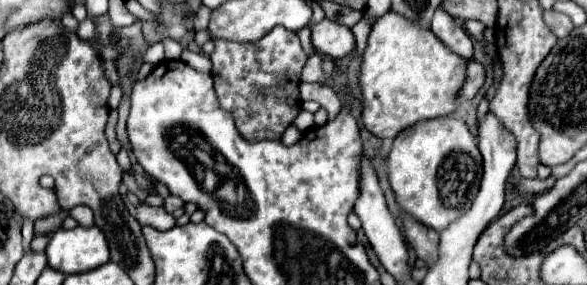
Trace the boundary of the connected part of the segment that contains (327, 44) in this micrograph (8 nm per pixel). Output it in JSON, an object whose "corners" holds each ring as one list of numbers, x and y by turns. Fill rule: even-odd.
{"corners":[[323,19,321,23,311,23,309,29,311,29,311,43,315,51,331,59,341,59,349,55,355,47,355,37,351,29,335,21]]}

